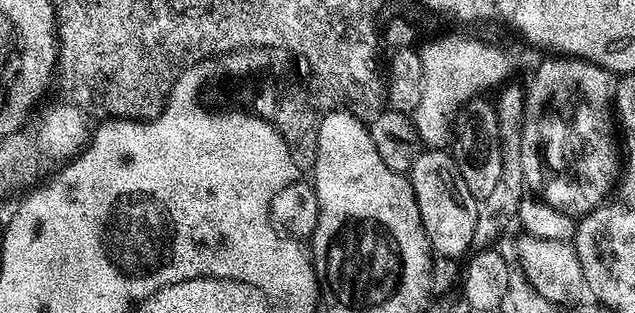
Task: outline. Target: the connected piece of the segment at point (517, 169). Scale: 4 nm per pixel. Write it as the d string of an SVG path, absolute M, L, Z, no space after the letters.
M512 83L503 85L498 92L500 93L499 98L496 98L499 142L502 151L502 175L497 185L494 186L493 192L483 197L479 203L478 223L472 240L478 246L495 243L501 237L500 232L508 220L513 221L517 217L518 208L526 194L524 167L521 160L521 134L524 130L524 97L526 92L522 84Z

